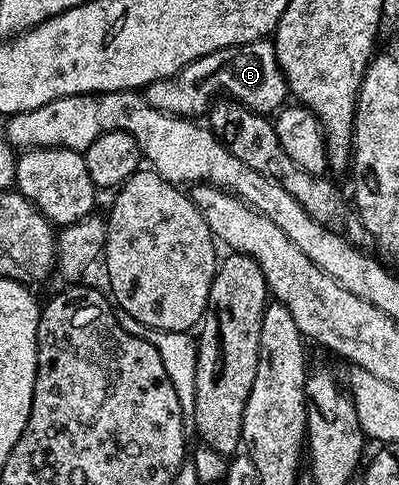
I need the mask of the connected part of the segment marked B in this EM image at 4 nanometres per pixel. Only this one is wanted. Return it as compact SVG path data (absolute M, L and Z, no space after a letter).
M258 38L256 42L209 52L173 76L153 80L145 87L145 97L150 106L176 118L192 120L198 119L198 114L206 115L220 96L230 96L250 110L258 110L265 115L278 111L288 101L287 81L279 67L274 41Z

